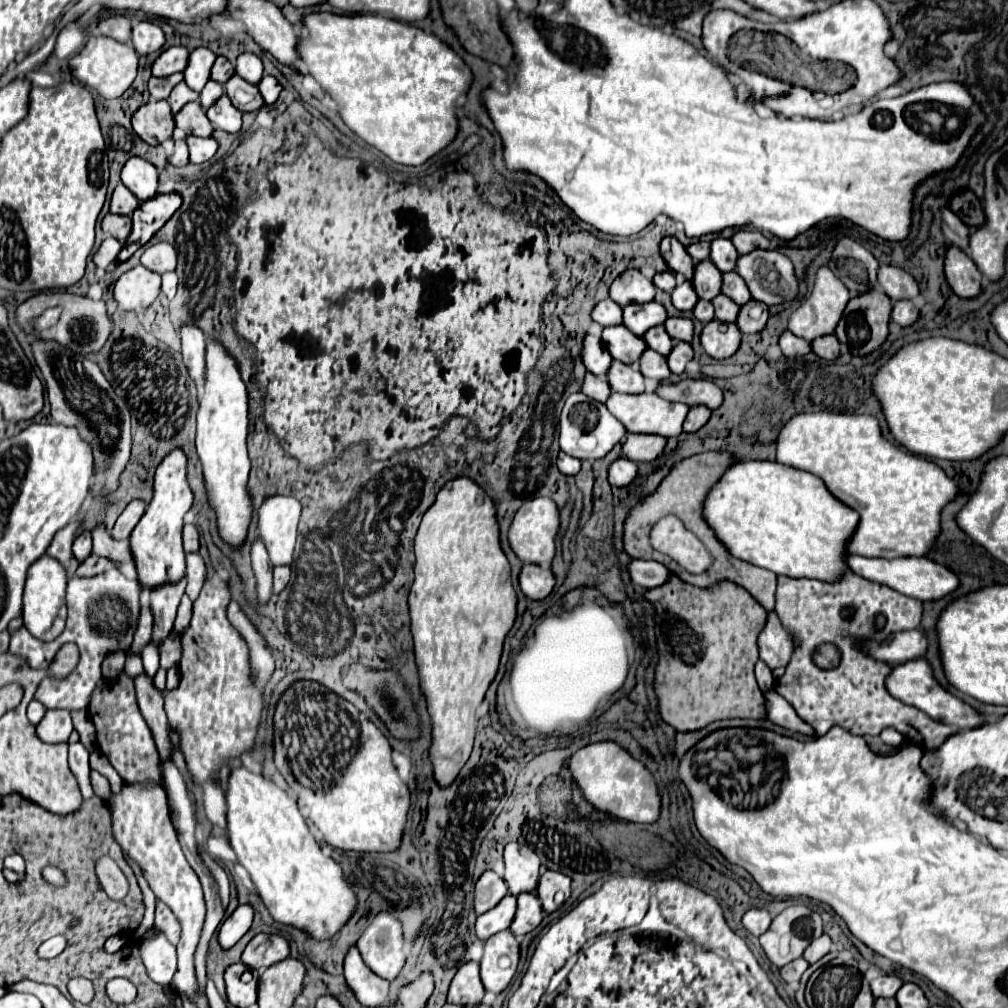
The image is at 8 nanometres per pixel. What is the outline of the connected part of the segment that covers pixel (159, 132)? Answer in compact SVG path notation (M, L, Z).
M166 101L146 103L136 111L132 117L132 129L150 145L158 145L172 137L174 131L174 119L170 105Z

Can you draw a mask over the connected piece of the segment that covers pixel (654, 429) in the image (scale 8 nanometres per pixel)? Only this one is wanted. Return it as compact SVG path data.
M612 393L606 401L608 411L632 433L654 433L662 437L674 437L682 433L682 421L688 413L688 407L684 403L672 403L656 393L638 393L638 395L626 395L626 393Z

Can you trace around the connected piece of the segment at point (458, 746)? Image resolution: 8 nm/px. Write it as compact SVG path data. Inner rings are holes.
M454 479L448 485L444 485L440 489L440 493L436 495L434 505L424 513L424 519L420 523L420 529L416 533L414 539L414 553L416 553L416 565L414 565L414 583L412 589L408 593L408 609L410 609L410 633L412 633L412 641L414 641L414 657L416 657L416 669L418 669L418 681L420 681L420 689L424 693L426 699L426 707L428 707L428 715L430 715L430 723L432 723L432 745L428 751L430 763L432 763L432 777L436 781L436 785L440 789L448 789L454 779L458 777L460 769L466 765L470 751L472 751L472 741L474 741L474 733L476 733L476 709L484 699L484 693L488 689L488 685L492 683L496 669L498 669L498 661L500 661L500 651L502 651L502 643L506 633L510 631L510 627L514 625L516 619L516 591L512 589L510 583L510 565L506 555L500 549L498 543L498 523L496 523L496 509L492 499L470 479Z

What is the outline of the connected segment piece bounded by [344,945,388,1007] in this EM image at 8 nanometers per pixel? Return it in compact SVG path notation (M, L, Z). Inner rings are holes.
M356 945L344 957L344 977L364 1007L380 1007L388 1001L388 981L380 979L362 959Z

